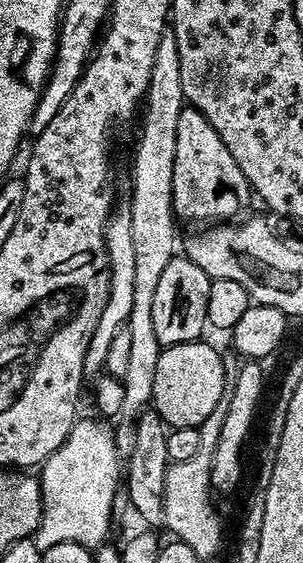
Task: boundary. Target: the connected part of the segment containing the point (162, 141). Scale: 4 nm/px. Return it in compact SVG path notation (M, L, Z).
M167 29L164 30L161 41L157 45L157 57L153 61L153 73L151 74L151 80L147 86L147 94L145 96L145 110L142 112L143 115L143 132L139 135L139 144L135 147L135 164L131 167L131 200L129 200L129 206L131 209L131 232L133 233L133 250L135 256L137 257L137 262L134 263L134 288L133 288L133 313L129 313L129 321L126 325L126 331L129 333L129 366L125 369L125 377L123 378L123 388L125 389L125 401L121 404L121 409L119 410L119 415L122 416L118 420L119 427L114 428L115 432L115 444L119 446L120 452L129 453L133 449L134 443L134 433L136 429L136 424L134 422L130 423L127 419L135 419L139 414L142 413L146 407L152 402L151 394L153 393L153 377L157 373L157 361L159 360L159 352L161 350L161 345L157 341L157 333L153 329L153 293L157 293L157 281L161 281L161 273L165 273L165 265L169 265L169 261L173 261L177 257L178 249L181 247L181 235L179 239L179 231L175 228L175 219L177 220L177 212L173 201L171 200L171 186L173 185L173 157L175 156L175 150L177 149L177 117L181 117L183 108L185 106L185 100L183 97L183 86L181 85L181 61L179 60L179 49L177 47L177 41L175 40L174 30Z

